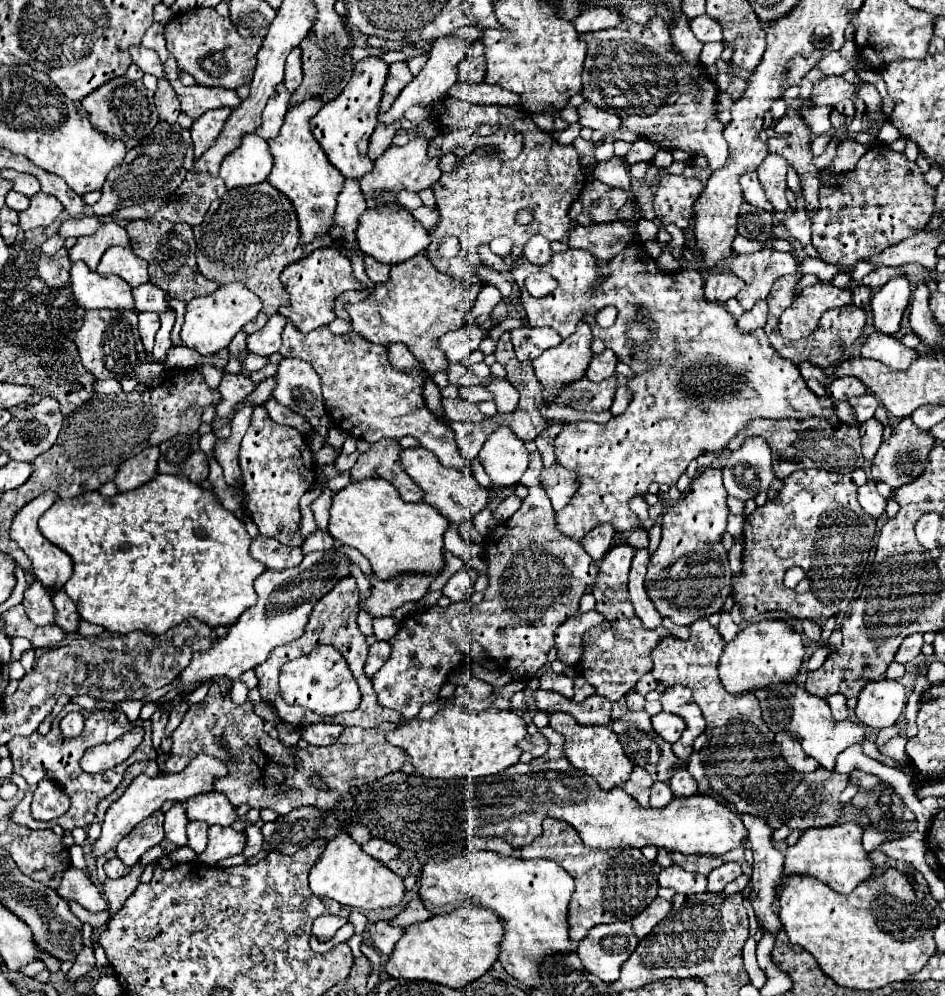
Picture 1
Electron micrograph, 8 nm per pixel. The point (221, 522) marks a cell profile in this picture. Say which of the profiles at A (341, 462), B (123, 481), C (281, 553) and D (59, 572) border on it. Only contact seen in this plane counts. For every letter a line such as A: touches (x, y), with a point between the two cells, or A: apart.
A: apart
B: touches (138, 486)
C: touches (254, 558)
D: touches (54, 544)

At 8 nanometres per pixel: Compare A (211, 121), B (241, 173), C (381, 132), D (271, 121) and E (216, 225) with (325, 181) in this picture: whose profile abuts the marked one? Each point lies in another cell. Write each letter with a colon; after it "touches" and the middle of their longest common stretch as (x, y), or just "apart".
A: apart
B: touches (272, 158)
C: apart
D: touches (281, 125)
E: touches (299, 225)

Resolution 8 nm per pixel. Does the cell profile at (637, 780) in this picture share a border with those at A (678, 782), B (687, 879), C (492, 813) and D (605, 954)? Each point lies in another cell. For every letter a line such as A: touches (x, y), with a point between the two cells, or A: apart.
A: apart
B: apart
C: touches (633, 797)
D: apart

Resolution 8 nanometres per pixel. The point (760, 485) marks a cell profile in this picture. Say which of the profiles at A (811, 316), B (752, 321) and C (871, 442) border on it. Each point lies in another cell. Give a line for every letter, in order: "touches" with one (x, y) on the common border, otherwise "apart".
A: apart
B: apart
C: apart

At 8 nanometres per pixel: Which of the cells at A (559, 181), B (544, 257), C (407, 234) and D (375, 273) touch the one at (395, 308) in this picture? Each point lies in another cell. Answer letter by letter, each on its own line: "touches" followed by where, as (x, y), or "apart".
A: touches (445, 273)
B: apart
C: touches (407, 259)
D: touches (388, 277)

